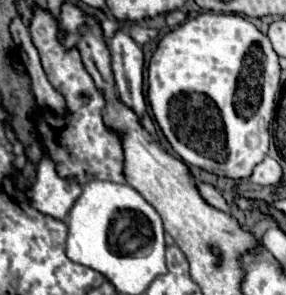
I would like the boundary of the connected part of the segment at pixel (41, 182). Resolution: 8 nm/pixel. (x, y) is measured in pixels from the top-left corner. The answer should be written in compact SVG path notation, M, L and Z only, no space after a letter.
M42 159L36 171L36 179L28 191L28 199L40 213L64 221L72 205L80 197L80 185L76 181L64 181L56 175L54 165Z

